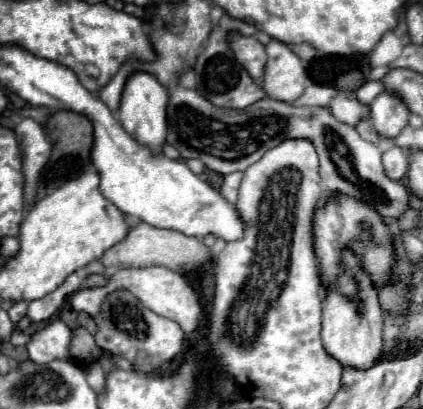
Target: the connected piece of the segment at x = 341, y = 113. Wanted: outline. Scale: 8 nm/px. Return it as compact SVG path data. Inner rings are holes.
M336 97L336 99L332 99L330 109L332 109L332 115L334 115L338 121L344 121L344 123L348 123L348 125L356 125L356 121L368 117L368 107L362 105L362 103L358 103L356 99Z

